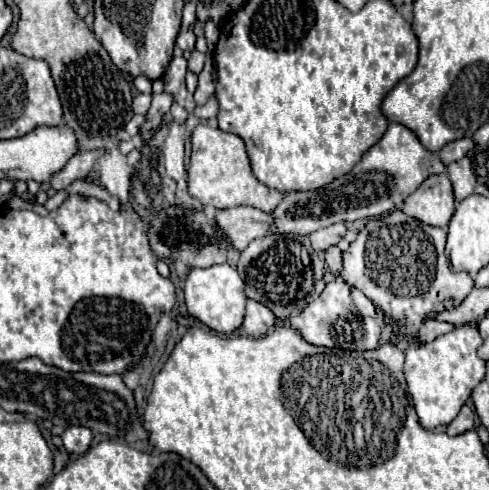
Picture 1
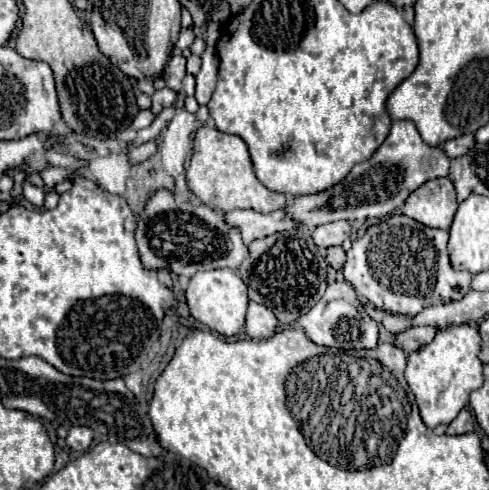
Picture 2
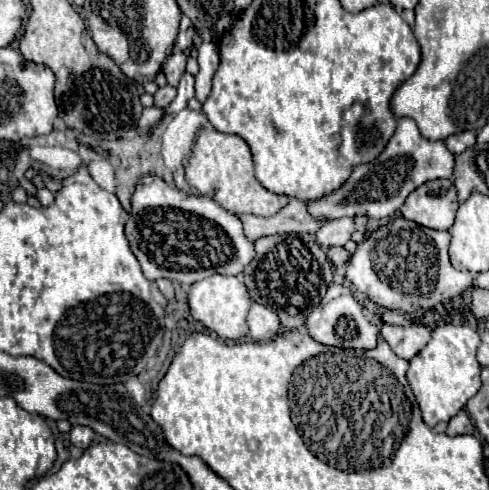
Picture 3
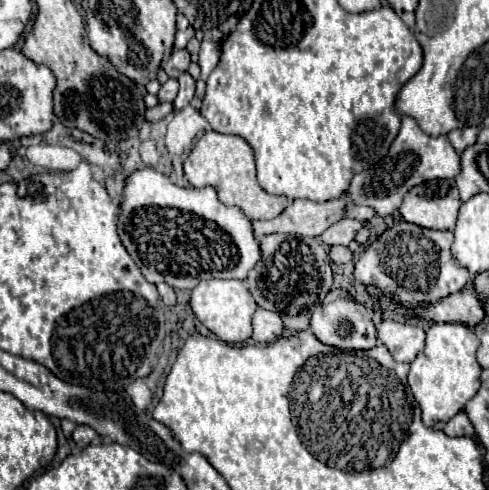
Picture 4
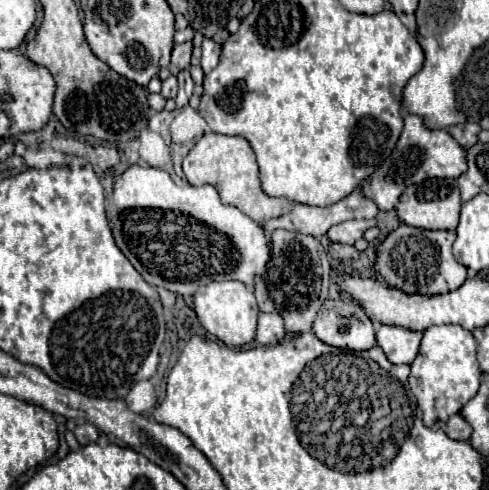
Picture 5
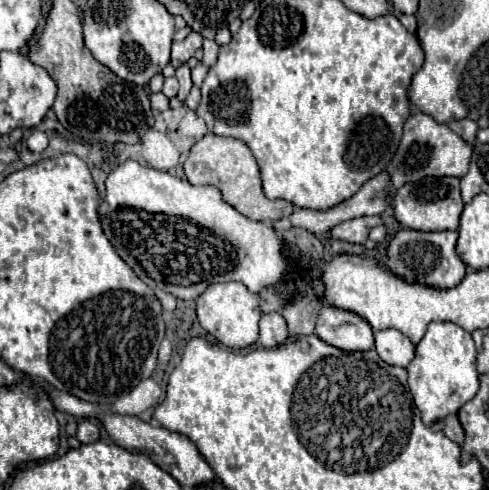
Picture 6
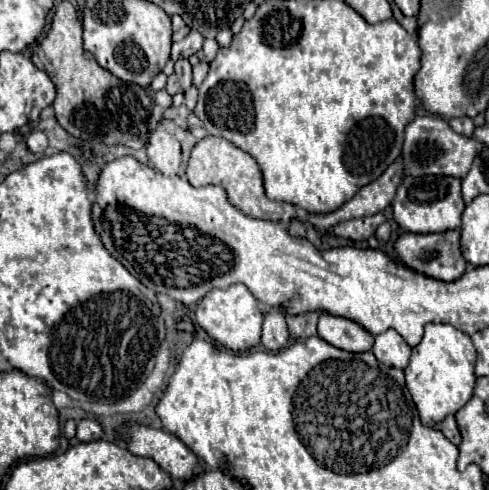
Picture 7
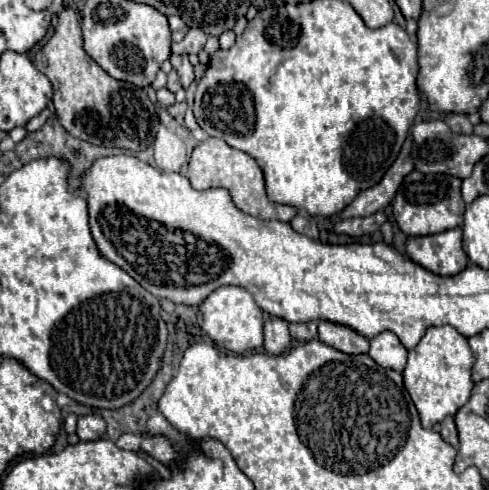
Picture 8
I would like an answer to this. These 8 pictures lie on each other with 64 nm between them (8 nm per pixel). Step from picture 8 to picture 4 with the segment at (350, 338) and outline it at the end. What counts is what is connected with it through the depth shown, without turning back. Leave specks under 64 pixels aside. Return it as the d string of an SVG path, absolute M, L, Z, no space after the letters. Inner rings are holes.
M336 290L314 310L310 318L310 330L322 344L330 344L342 350L370 350L376 346L376 328L368 310L352 300L346 290Z

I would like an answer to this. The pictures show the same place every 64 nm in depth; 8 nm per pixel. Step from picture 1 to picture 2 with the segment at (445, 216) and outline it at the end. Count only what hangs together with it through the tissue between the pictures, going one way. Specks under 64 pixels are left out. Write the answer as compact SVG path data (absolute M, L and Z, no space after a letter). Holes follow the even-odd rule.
M434 178L424 182L416 192L408 196L402 206L402 214L424 226L448 230L456 208L456 192L450 178Z

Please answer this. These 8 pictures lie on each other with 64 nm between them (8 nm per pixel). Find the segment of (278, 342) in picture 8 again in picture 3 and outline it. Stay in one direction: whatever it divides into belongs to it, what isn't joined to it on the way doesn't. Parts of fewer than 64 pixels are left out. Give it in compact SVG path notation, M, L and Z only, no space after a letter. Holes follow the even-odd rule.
M254 302L248 312L248 328L250 328L248 336L252 340L266 342L266 340L272 340L272 336L276 336L280 332L280 320L278 320L276 312Z

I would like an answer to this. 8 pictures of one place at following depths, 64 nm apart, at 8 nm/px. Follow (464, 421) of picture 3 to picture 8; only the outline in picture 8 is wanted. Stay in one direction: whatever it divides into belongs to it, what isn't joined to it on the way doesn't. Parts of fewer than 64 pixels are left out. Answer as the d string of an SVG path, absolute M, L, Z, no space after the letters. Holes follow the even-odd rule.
M448 416L448 418L442 422L440 434L442 434L442 438L444 438L448 444L452 444L454 448L458 446L458 432L456 432L456 424L454 424L454 418L452 418L452 416Z

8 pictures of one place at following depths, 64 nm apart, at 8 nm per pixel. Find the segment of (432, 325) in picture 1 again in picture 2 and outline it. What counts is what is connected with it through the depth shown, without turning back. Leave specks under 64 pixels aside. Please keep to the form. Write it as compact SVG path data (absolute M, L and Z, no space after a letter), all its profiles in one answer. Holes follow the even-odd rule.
M414 326L414 328L408 328L406 332L400 332L396 344L398 344L406 354L410 354L412 350L416 350L416 348L432 342L438 330L440 330L438 326Z

